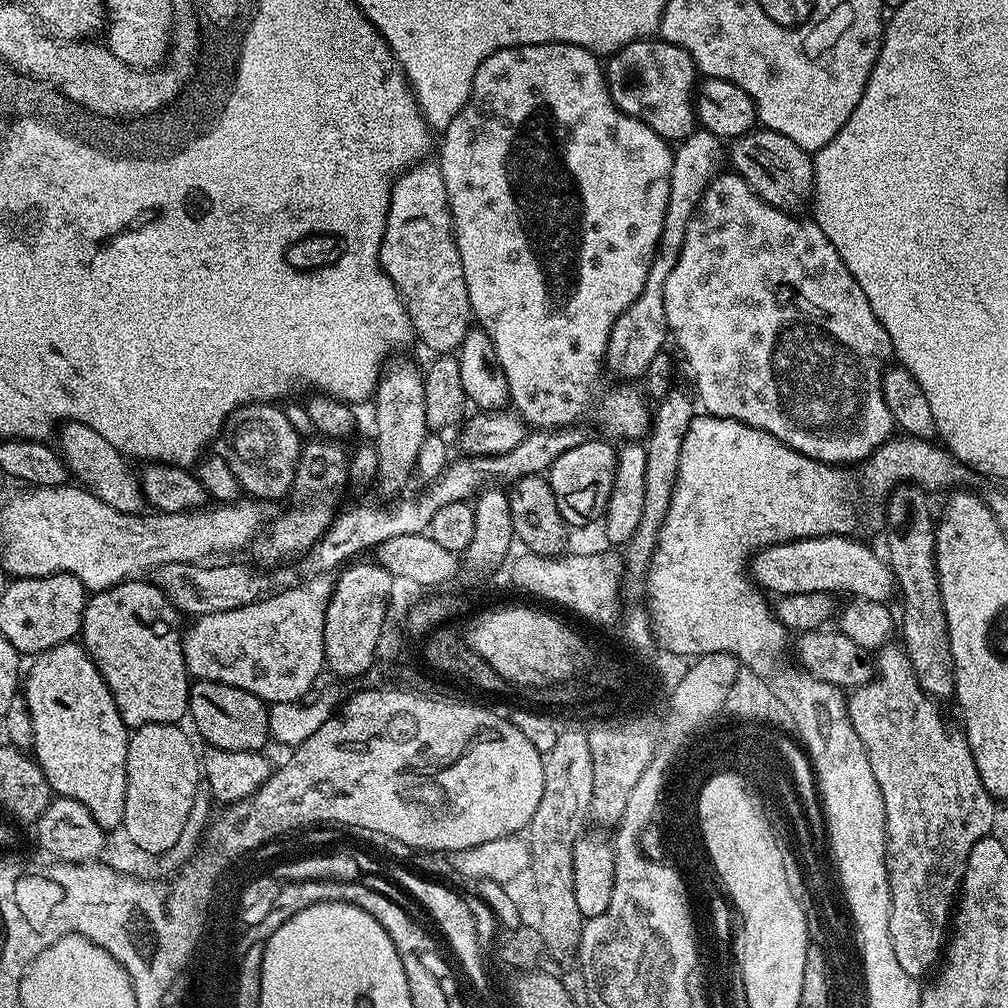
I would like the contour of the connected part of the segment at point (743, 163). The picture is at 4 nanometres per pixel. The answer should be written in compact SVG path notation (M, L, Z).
M756 128L733 139L728 148L728 160L737 175L768 204L785 210L795 209L811 195L813 186L813 157L796 142L777 131Z

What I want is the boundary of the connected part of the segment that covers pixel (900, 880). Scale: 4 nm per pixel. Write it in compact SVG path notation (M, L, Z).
M892 642L879 649L874 660L874 672L875 675L870 682L866 682L860 688L855 689L847 697L848 717L854 726L854 734L858 734L858 738L862 738L862 746L866 746L866 758L870 758L870 770L874 770L874 778L878 778L878 790L882 790L882 802L886 810L888 845L884 857L886 858L888 881L890 882L890 946L894 946L894 958L898 958L902 970L906 970L906 974L920 978L923 977L923 972L930 971L929 973L931 973L941 959L946 941L950 936L950 921L954 916L954 905L960 895L960 886L964 882L966 862L970 858L970 850L974 850L974 842L978 842L995 829L992 827L996 824L997 801L982 784L982 778L978 774L978 766L974 764L974 754L970 750L963 731L959 727L951 728L944 721L944 716L940 713L941 705L933 697L924 693L914 674L914 666L910 664L910 658L899 643Z

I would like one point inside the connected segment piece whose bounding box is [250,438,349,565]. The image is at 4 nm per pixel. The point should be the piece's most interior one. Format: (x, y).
(323, 467)

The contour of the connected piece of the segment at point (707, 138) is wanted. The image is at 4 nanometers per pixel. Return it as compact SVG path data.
M705 130L691 132L689 136L675 145L670 166L670 198L666 202L664 229L654 252L652 265L646 274L646 286L642 294L630 302L630 306L614 322L608 335L608 350L604 355L607 371L613 372L620 382L636 382L644 376L650 362L661 355L660 347L669 343L670 333L666 322L666 278L678 266L682 245L686 242L686 230L692 216L704 196L710 182L721 175L720 163L725 163L725 149L720 149L719 136Z

